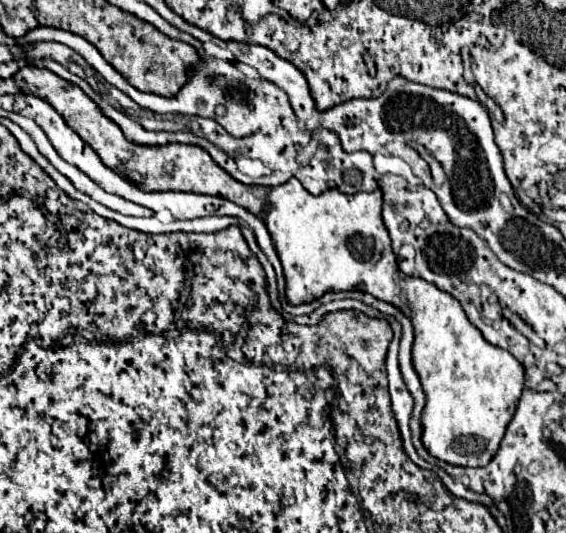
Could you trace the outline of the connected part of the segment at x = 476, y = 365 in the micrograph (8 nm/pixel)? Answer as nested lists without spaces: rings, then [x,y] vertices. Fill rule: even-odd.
[[[42,69],[42,85],[38,85],[38,97],[48,101],[62,117],[64,121],[98,153],[102,163],[110,167],[116,173],[122,173],[128,177],[134,185],[138,185],[144,191],[192,191],[192,193],[204,193],[204,195],[220,195],[256,217],[264,221],[268,227],[268,233],[274,241],[276,253],[282,261],[284,275],[288,281],[286,299],[290,305],[302,305],[312,303],[314,299],[320,299],[328,291],[350,291],[360,289],[376,299],[382,299],[386,303],[392,303],[400,311],[404,311],[412,325],[414,325],[414,347],[412,347],[412,361],[416,367],[416,373],[424,385],[424,391],[428,393],[428,401],[422,413],[422,425],[424,425],[424,445],[436,459],[442,459],[450,465],[460,467],[484,467],[492,461],[492,457],[498,453],[500,443],[504,439],[504,433],[508,429],[508,423],[512,421],[516,413],[516,405],[522,397],[526,373],[524,365],[516,361],[506,349],[494,347],[484,341],[480,331],[468,321],[460,301],[456,301],[452,295],[436,289],[436,285],[404,275],[402,285],[396,285],[392,275],[398,271],[398,263],[394,259],[394,251],[390,245],[390,237],[386,231],[386,225],[382,221],[382,191],[372,193],[342,193],[338,189],[330,189],[322,195],[310,195],[298,179],[290,179],[288,183],[280,187],[250,187],[240,181],[234,181],[220,165],[212,161],[212,157],[198,145],[164,145],[164,147],[146,147],[132,143],[124,137],[122,129],[104,113],[100,113],[100,107],[76,85],[60,79],[48,69]]]

